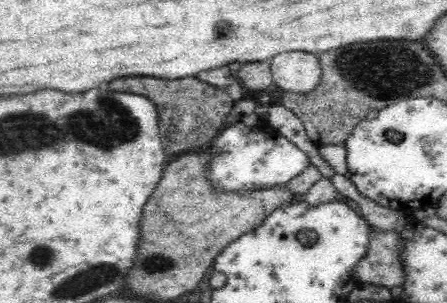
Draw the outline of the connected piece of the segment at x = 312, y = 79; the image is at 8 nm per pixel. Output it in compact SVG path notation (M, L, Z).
M290 51L271 58L273 88L282 88L284 92L312 92L318 88L322 78L319 54Z

